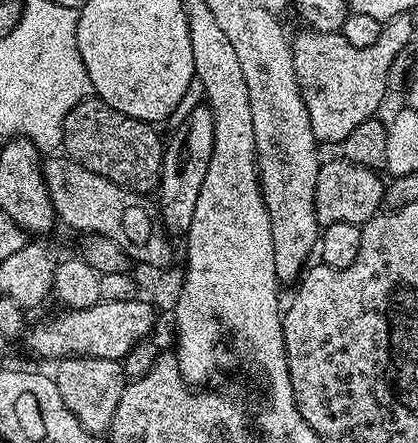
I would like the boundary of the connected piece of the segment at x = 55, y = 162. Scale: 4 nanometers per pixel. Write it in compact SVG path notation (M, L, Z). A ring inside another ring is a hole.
M50 155L42 162L42 174L48 187L48 195L54 204L54 215L70 229L79 229L79 234L100 233L120 243L131 262L150 265L163 270L171 264L174 249L170 246L171 234L167 233L162 214L149 196L134 193L130 189L112 183L96 171L88 171L65 155Z

